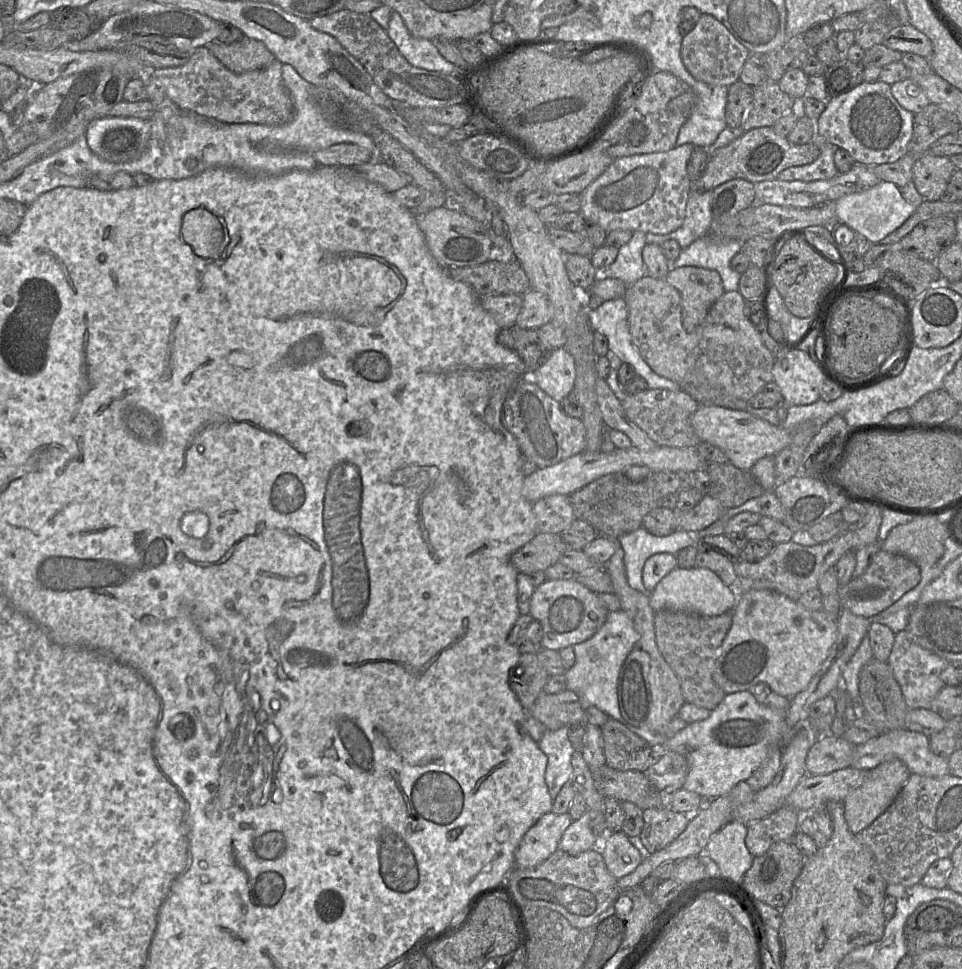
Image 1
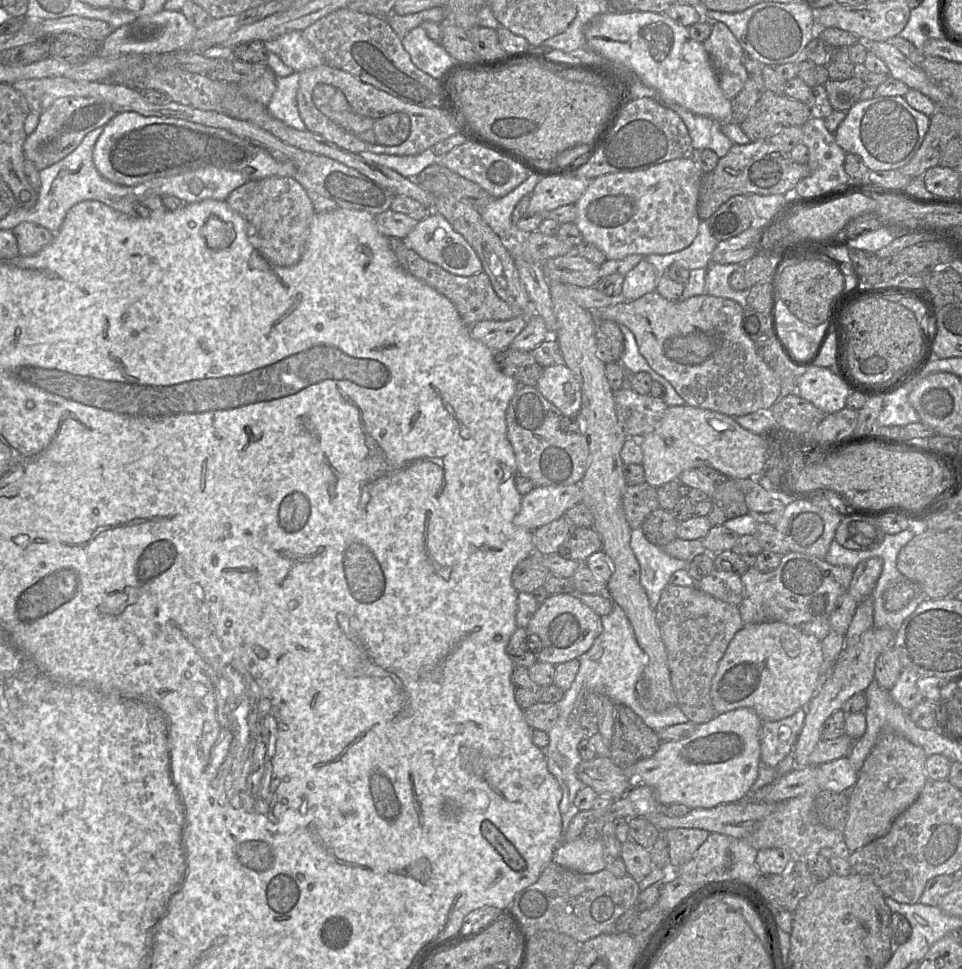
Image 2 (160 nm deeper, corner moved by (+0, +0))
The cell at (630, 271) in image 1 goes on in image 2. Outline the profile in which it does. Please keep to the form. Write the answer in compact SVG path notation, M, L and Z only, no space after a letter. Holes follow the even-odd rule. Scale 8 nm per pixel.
M646 257L629 271L622 283L622 298L624 301L633 301L641 296L656 291L658 274Z

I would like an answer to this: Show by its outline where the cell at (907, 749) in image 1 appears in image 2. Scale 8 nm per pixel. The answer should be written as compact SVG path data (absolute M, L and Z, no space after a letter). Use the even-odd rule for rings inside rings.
M847 756L817 766L817 781L821 790L828 790L832 792L848 792L849 797L849 791L854 786L856 780L857 771L850 763Z

